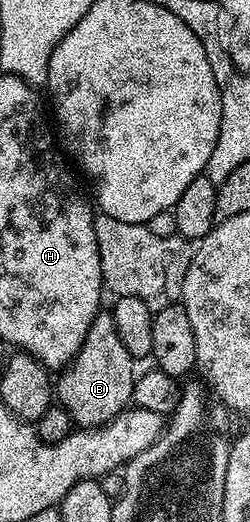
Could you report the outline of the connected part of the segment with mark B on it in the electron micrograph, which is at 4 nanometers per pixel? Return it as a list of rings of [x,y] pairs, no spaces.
[[[101,311],[97,313],[78,355],[59,374],[59,377],[61,376],[60,381],[58,377],[54,385],[55,396],[79,428],[99,429],[101,425],[109,425],[120,413],[129,408],[134,380],[132,365],[134,365],[134,359],[126,351],[126,347],[122,347],[122,339],[118,339],[111,312]]]

